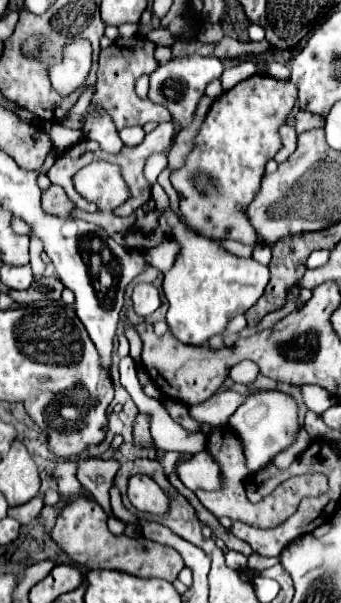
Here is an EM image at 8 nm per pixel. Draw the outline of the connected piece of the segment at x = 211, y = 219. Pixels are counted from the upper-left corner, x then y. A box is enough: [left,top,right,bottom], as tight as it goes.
[171,74,297,244]

